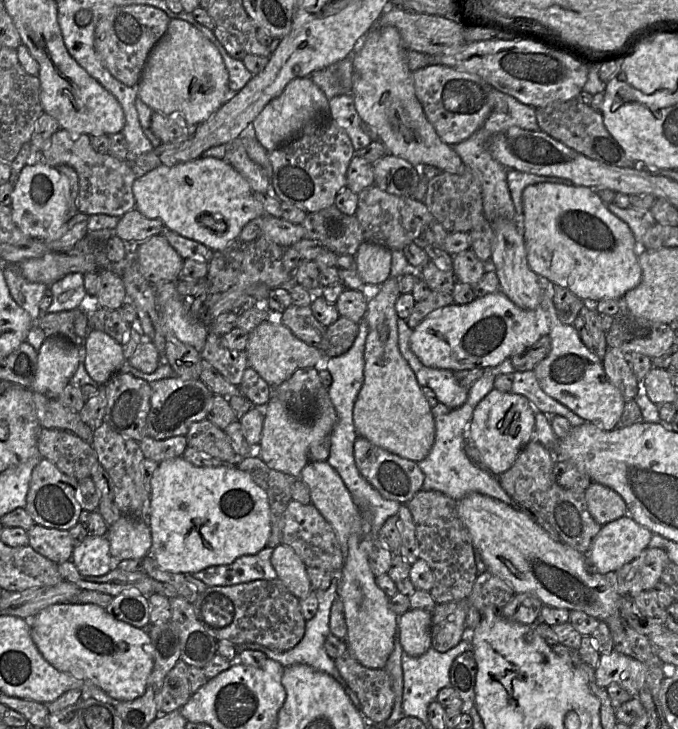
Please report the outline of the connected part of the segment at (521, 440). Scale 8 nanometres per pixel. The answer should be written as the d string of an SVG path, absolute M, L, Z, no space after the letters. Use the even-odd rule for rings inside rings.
M492 389L477 404L469 422L469 435L482 457L484 469L499 476L513 465L521 449L531 439L535 412L524 396L497 389Z

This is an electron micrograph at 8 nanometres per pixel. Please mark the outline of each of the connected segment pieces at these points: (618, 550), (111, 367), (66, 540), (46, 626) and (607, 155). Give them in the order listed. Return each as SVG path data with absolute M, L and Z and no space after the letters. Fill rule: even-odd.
M627 514L602 525L588 552L588 561L598 573L615 574L648 547L652 535Z
M90 331L83 343L83 364L89 376L106 385L127 362L122 345L102 331Z
M35 524L28 531L29 544L37 553L59 564L71 561L73 543L68 530Z
M55 604L32 619L31 636L42 656L60 671L92 681L119 701L142 696L153 668L147 631L117 620L96 604Z
M570 99L536 108L535 111L540 129L566 146L607 165L635 167L635 162L626 155L623 148L605 127L600 111L596 111L590 105L577 99Z

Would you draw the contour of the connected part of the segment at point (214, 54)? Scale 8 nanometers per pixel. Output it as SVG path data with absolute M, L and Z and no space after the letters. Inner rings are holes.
M181 19L170 20L165 35L147 58L137 88L138 97L153 112L170 118L182 118L188 127L196 127L208 120L225 103L225 96L230 90L228 71L218 49L202 32Z

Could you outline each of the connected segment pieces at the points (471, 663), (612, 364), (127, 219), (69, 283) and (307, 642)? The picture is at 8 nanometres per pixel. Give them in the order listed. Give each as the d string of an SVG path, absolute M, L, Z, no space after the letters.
M471 651L458 655L453 661L450 670L450 686L459 695L464 703L475 704L475 682L477 664Z
M607 346L601 363L608 380L621 392L625 402L635 400L639 381L621 351Z
M135 208L120 217L114 235L124 241L143 242L161 234L163 226L161 220L149 219Z
M70 273L52 283L49 289L53 295L52 302L41 314L76 309L87 294L82 273Z
M336 571L331 573L333 579L329 588L327 590L315 590L316 597L318 600L318 608L316 614L314 615L313 618L306 621L304 636L295 647L287 651L273 651L257 643L245 643L245 644L236 645L236 650L239 653L246 649L258 650L266 654L268 658L279 662L283 667L288 667L295 664L305 664L319 671L325 672L330 676L332 676L336 681L338 681L341 684L345 692L350 696L353 703L360 711L360 703L356 694L349 688L347 683L341 677L340 673L338 672L335 666L334 660L328 656L328 654L324 649L324 642L328 637L328 635L330 634L330 629L329 629L330 610L334 600L337 598L338 581L341 577L341 571Z

